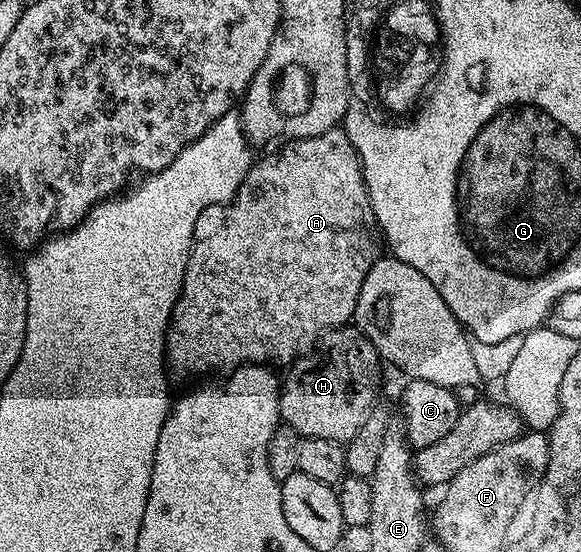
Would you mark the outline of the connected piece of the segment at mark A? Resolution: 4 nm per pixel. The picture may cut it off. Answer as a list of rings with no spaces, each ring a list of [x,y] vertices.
[[[336,128],[329,132],[321,132],[321,136],[309,136],[308,138],[297,138],[294,140],[287,140],[278,147],[280,148],[276,154],[267,154],[263,159],[256,161],[252,165],[250,172],[247,174],[247,178],[236,192],[233,201],[226,207],[227,215],[223,218],[223,223],[216,228],[212,234],[207,234],[198,239],[191,247],[191,255],[189,256],[189,264],[185,268],[185,276],[183,277],[183,287],[179,293],[179,299],[177,304],[173,308],[171,313],[171,324],[167,328],[167,353],[165,355],[166,361],[169,363],[172,371],[180,370],[183,374],[211,374],[207,376],[215,376],[218,370],[222,372],[230,372],[236,370],[238,366],[245,366],[248,364],[276,364],[275,362],[284,362],[284,364],[290,364],[297,358],[302,358],[304,354],[308,353],[324,337],[325,332],[330,332],[336,328],[342,328],[354,319],[355,309],[359,303],[359,297],[361,296],[361,284],[365,284],[365,276],[369,276],[369,272],[373,268],[373,264],[379,261],[381,257],[381,251],[379,251],[379,242],[381,246],[381,231],[375,221],[375,213],[373,208],[369,204],[369,196],[367,195],[367,189],[365,188],[365,180],[363,179],[363,169],[359,163],[359,153],[353,148],[353,144],[349,140],[347,131],[342,128]]]

